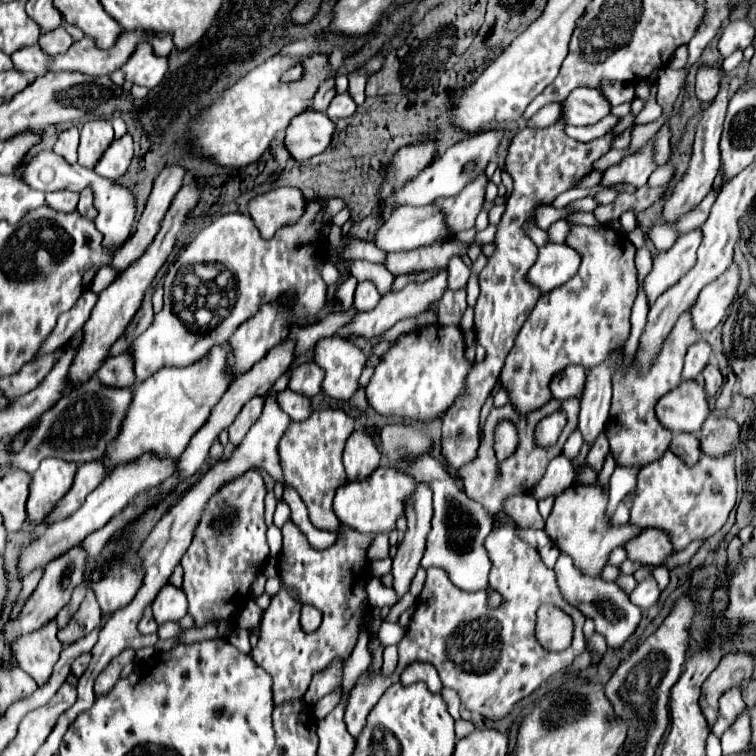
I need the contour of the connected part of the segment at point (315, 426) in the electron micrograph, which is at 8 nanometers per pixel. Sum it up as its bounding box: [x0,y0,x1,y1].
[280,408,356,530]

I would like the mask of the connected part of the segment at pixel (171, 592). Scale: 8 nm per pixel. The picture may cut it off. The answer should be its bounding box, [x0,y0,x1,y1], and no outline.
[152,582,188,624]

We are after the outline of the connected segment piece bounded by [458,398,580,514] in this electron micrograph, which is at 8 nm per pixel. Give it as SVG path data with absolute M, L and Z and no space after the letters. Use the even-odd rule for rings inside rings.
M568 398L564 402L560 400L550 400L548 404L544 404L544 408L538 408L536 412L526 412L524 416L520 416L520 412L516 412L516 408L512 408L510 404L506 406L500 406L500 408L492 408L488 418L484 420L484 426L482 426L482 442L480 442L480 448L478 448L478 454L476 454L476 460L464 464L464 468L458 470L458 480L462 480L462 486L464 486L464 492L480 502L490 514L496 514L500 512L502 504L506 502L508 496L522 496L522 494L530 494L532 488L542 480L544 472L546 472L546 466L552 458L560 456L562 454L562 446L564 442L568 440L568 436L578 428L578 412L580 412L580 398ZM558 410L564 410L566 416L568 416L568 424L558 440L556 446L552 448L540 448L534 444L534 426L544 418L544 416L550 416ZM500 418L510 418L516 426L518 426L518 432L520 432L520 446L518 450L506 458L504 462L496 462L496 454L492 450L492 432L496 428L496 422Z

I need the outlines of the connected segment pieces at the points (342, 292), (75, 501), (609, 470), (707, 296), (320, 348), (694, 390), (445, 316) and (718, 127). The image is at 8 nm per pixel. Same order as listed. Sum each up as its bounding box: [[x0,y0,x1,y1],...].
[[336,278,356,312],[46,460,106,526],[598,452,616,487],[688,264,738,332],[312,336,366,400],[656,380,708,432],[438,288,466,324],[664,74,728,222]]

